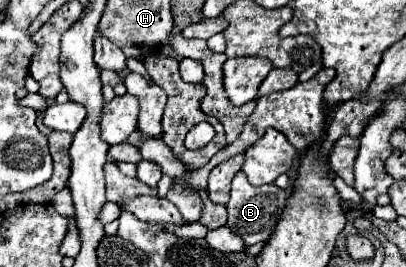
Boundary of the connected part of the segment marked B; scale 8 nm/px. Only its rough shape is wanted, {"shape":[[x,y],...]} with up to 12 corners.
{"shape":[[232,179],[228,227],[244,245],[266,241],[286,209],[286,191]]}

